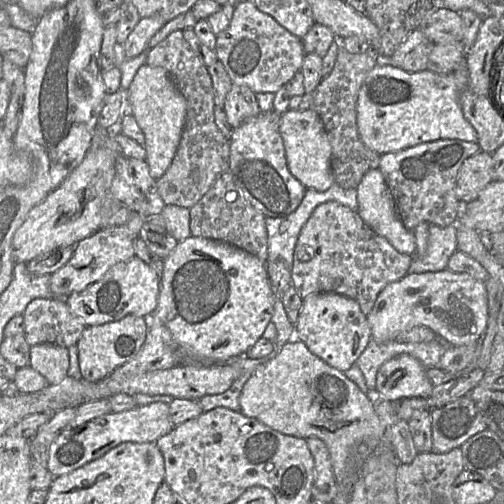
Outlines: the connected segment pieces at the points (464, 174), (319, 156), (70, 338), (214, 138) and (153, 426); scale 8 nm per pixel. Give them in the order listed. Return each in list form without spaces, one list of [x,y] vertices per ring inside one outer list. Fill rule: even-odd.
[[[480,151],[467,158],[461,166],[456,182],[457,197],[462,203],[471,202],[492,181],[492,153]]]
[[[313,109],[287,110],[281,114],[279,131],[284,143],[287,165],[292,175],[307,189],[328,190],[334,183],[331,169],[331,145],[321,118]]]
[[[34,299],[27,305],[23,317],[24,335],[30,346],[50,343],[69,348],[77,345],[87,327],[60,299]]]
[[[181,30],[172,32],[151,48],[146,63],[165,68],[187,102],[186,122],[177,152],[167,171],[156,180],[156,185],[165,205],[190,209],[206,194],[218,176],[229,168],[229,139],[215,124],[212,80],[208,67],[192,50]]]
[[[165,402],[137,405],[121,412],[112,411],[76,428],[66,429],[59,434],[50,444],[47,469],[54,477],[58,477],[103,456],[121,443],[156,443],[173,427],[170,420],[169,404]]]

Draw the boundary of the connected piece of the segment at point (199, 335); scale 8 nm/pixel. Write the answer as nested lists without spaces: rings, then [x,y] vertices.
[[[190,235],[183,241],[180,241],[168,257],[163,260],[163,273],[160,277],[158,304],[156,309],[151,314],[143,317],[145,318],[147,324],[146,339],[136,357],[128,362],[128,377],[135,377],[139,374],[154,370],[170,369],[185,363],[224,363],[245,355],[246,351],[262,337],[267,325],[271,322],[276,296],[277,295],[274,293],[270,285],[266,269],[266,261],[262,261],[253,254],[250,254],[231,244]]]

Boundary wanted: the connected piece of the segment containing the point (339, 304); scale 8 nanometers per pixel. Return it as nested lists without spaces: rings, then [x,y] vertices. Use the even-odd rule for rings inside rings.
[[[334,292],[313,293],[303,298],[295,326],[295,338],[305,343],[311,353],[331,367],[344,372],[364,351],[371,338],[371,329],[359,304]]]

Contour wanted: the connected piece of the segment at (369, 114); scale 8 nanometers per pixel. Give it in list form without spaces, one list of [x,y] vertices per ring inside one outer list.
[[[378,63],[358,93],[356,111],[360,138],[380,155],[439,139],[477,143],[477,132],[464,117],[460,104],[460,95],[467,87],[467,67],[450,74],[429,70],[409,73],[389,63]]]

